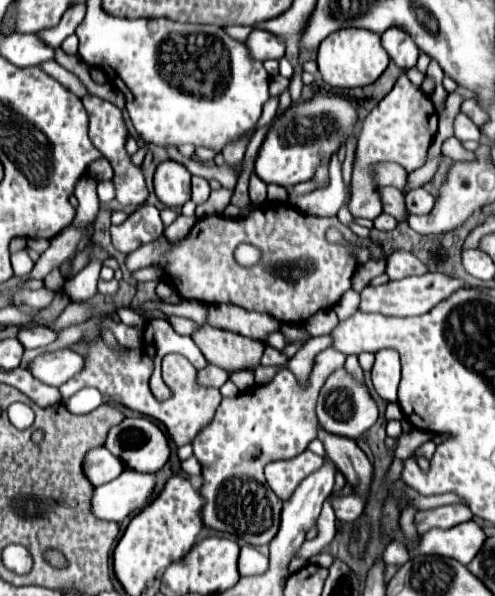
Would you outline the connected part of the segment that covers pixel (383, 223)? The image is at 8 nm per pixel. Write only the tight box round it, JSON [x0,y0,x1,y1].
[374,214,396,230]

